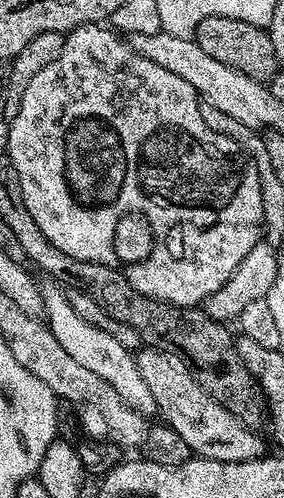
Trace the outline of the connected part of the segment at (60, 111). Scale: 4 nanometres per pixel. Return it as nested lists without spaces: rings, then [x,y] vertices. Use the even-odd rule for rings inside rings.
[[[85,24],[65,33],[64,50],[60,50],[60,58],[56,62],[48,62],[32,82],[24,90],[20,98],[20,110],[16,117],[16,163],[20,174],[20,190],[24,190],[24,202],[28,206],[28,214],[36,218],[36,226],[44,233],[44,238],[64,250],[64,254],[72,254],[72,258],[80,258],[84,262],[100,262],[110,260],[110,228],[114,228],[114,220],[118,220],[118,212],[126,212],[126,208],[142,208],[142,212],[150,212],[150,220],[154,220],[154,232],[158,232],[158,248],[154,248],[154,256],[146,257],[146,264],[140,259],[125,265],[124,271],[128,282],[140,294],[157,300],[167,300],[181,308],[199,307],[244,262],[248,250],[260,243],[264,236],[264,202],[260,198],[260,178],[254,161],[244,151],[242,145],[231,138],[212,130],[212,126],[200,118],[200,97],[196,89],[188,86],[184,78],[172,74],[172,70],[164,70],[164,66],[156,66],[156,62],[148,62],[119,33],[102,24]]]

